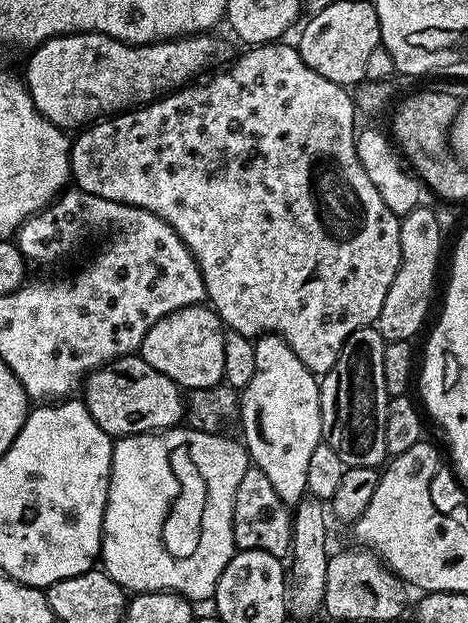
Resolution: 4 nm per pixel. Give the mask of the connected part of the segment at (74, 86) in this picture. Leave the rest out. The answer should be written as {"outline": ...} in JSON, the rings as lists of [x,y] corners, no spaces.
{"outline":[[[67,33],[61,37],[49,37],[29,53],[32,54],[28,57],[28,66],[22,72],[22,77],[34,107],[50,123],[65,131],[79,130],[105,117],[115,117],[117,113],[138,109],[150,101],[167,97],[207,74],[207,69],[215,61],[229,60],[227,47],[219,45],[212,35],[177,37],[153,45],[128,45],[125,41],[101,33]]]}

